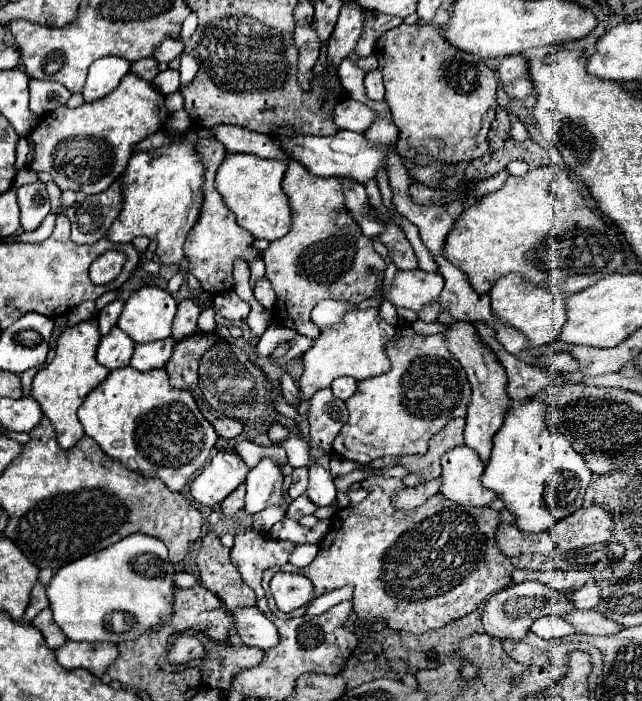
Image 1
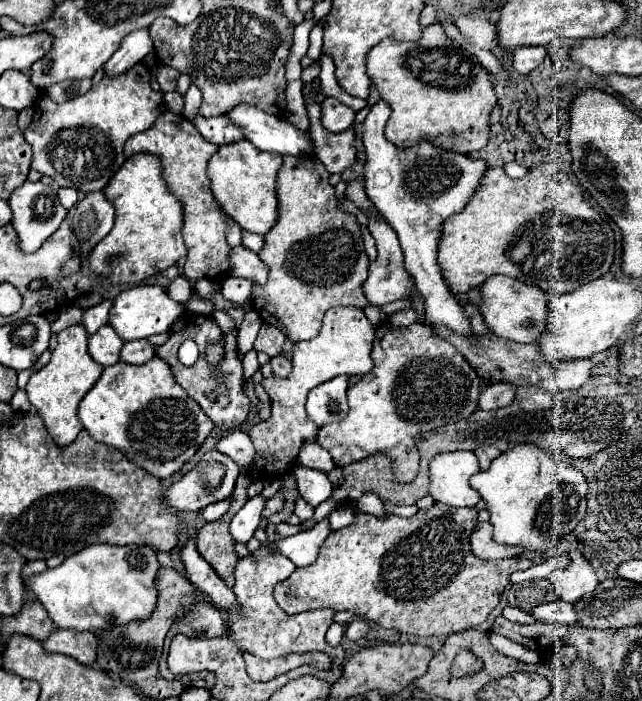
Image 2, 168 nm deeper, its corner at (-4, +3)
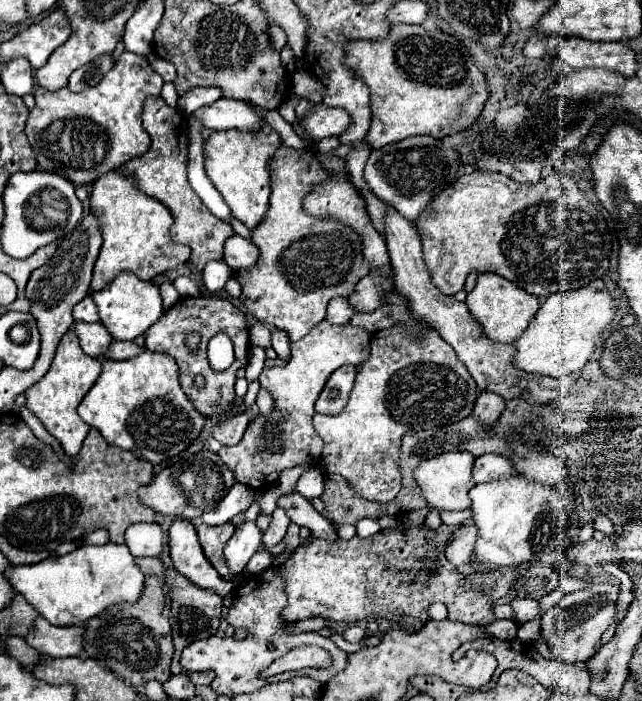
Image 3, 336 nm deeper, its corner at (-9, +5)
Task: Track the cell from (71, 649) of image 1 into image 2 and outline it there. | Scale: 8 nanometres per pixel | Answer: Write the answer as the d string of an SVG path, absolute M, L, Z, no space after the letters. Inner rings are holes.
M52 629L48 639L42 641L44 651L68 655L82 665L90 665L96 661L96 645L98 639L92 631L76 633L74 629Z

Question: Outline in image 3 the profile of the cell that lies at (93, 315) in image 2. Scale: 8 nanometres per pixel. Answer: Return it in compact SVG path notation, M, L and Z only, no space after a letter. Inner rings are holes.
M85 297L83 301L79 301L73 309L73 317L75 317L75 321L83 321L83 323L99 323L97 305L93 303L93 299Z

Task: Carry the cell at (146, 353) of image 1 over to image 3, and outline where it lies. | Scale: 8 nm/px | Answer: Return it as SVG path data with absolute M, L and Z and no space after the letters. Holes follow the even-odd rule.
M113 341L107 351L107 359L131 359L131 357L139 355L141 351L143 351L143 347L139 347L133 341Z

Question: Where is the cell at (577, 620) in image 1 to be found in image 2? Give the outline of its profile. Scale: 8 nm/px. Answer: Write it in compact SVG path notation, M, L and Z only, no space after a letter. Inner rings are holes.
M552 601L552 603L544 603L538 605L536 609L530 611L530 615L536 621L552 621L552 623L566 623L566 625L574 625L576 623L576 611L572 603L566 601Z

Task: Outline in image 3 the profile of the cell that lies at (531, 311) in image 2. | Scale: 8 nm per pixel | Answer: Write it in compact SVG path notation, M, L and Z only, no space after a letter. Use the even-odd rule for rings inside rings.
M481 273L477 277L475 289L467 295L465 303L475 319L479 319L479 323L483 325L487 337L497 343L515 343L521 337L521 331L527 329L527 325L539 311L539 299L535 295L529 295L525 289L499 277L497 273Z

